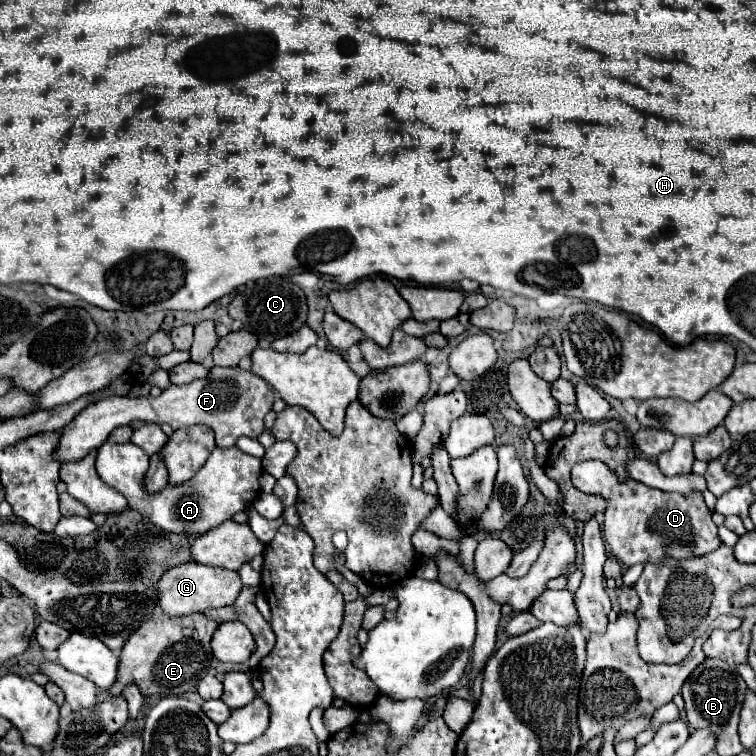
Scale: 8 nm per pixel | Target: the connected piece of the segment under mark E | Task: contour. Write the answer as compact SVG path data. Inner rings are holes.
M164 613L152 615L122 645L116 681L110 689L104 691L104 695L118 697L130 683L134 683L144 697L170 697L194 691L198 687L198 681L206 675L206 669L210 667L210 639L216 627L218 623L212 623L202 613L180 619L168 619L168 615Z

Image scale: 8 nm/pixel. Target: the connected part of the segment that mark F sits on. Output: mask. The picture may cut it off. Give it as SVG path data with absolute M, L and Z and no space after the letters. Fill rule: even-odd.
M212 367L204 379L196 379L190 385L170 385L158 397L106 397L90 403L76 415L76 419L64 425L56 447L56 461L60 465L66 465L82 459L92 449L98 449L100 443L108 439L110 431L120 425L128 425L134 419L142 419L146 423L168 423L172 429L200 423L214 431L218 447L232 447L242 435L258 439L258 435L264 431L264 415L272 409L272 403L272 387L258 375L252 375L252 371ZM232 377L236 399L232 399Z

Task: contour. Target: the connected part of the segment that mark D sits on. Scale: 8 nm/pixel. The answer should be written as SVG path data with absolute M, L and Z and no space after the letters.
M602 461L578 463L572 469L572 485L584 493L600 493L608 499L608 507L604 511L604 541L608 545L608 551L624 565L646 563L646 561L656 563L656 561L662 561L666 555L676 557L676 559L678 557L686 559L688 555L706 555L706 553L714 551L716 547L720 547L720 543L722 543L718 537L718 529L712 521L712 513L702 499L702 493L682 497L676 493L664 493L660 489L646 487L634 479L620 483L616 479L616 473L612 473Z

